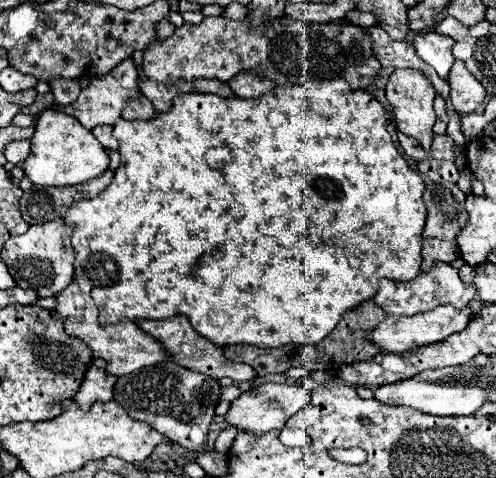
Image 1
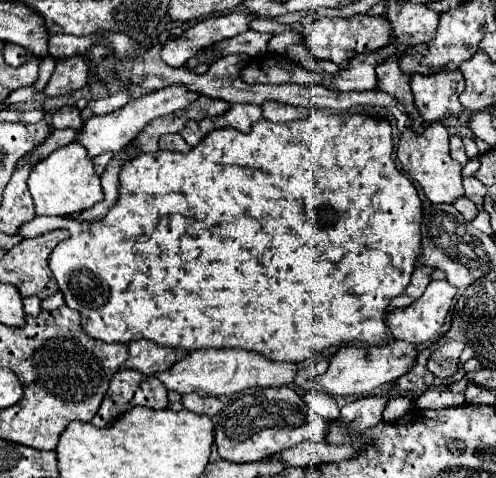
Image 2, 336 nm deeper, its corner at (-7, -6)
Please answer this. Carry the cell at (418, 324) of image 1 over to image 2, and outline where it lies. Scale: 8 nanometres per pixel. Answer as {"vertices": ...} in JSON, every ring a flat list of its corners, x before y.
{"vertices":[[389,341,385,345,363,347,341,347,329,361,329,369,323,375,317,375,317,383,331,395,371,395,381,385,399,379,411,367,415,367,415,357,419,355,417,347,403,341]]}

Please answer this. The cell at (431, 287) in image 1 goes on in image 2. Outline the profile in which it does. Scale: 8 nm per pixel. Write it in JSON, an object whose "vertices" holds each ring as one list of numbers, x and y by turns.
{"vertices":[[431,281,427,291,413,305,409,305,405,309,393,309,391,313,387,313,387,319,385,319,387,329,391,331,391,335,395,339,401,339,401,341,407,341,413,345,421,345,421,343,431,341,445,325,455,293,457,293,457,289,451,287,447,281]]}

